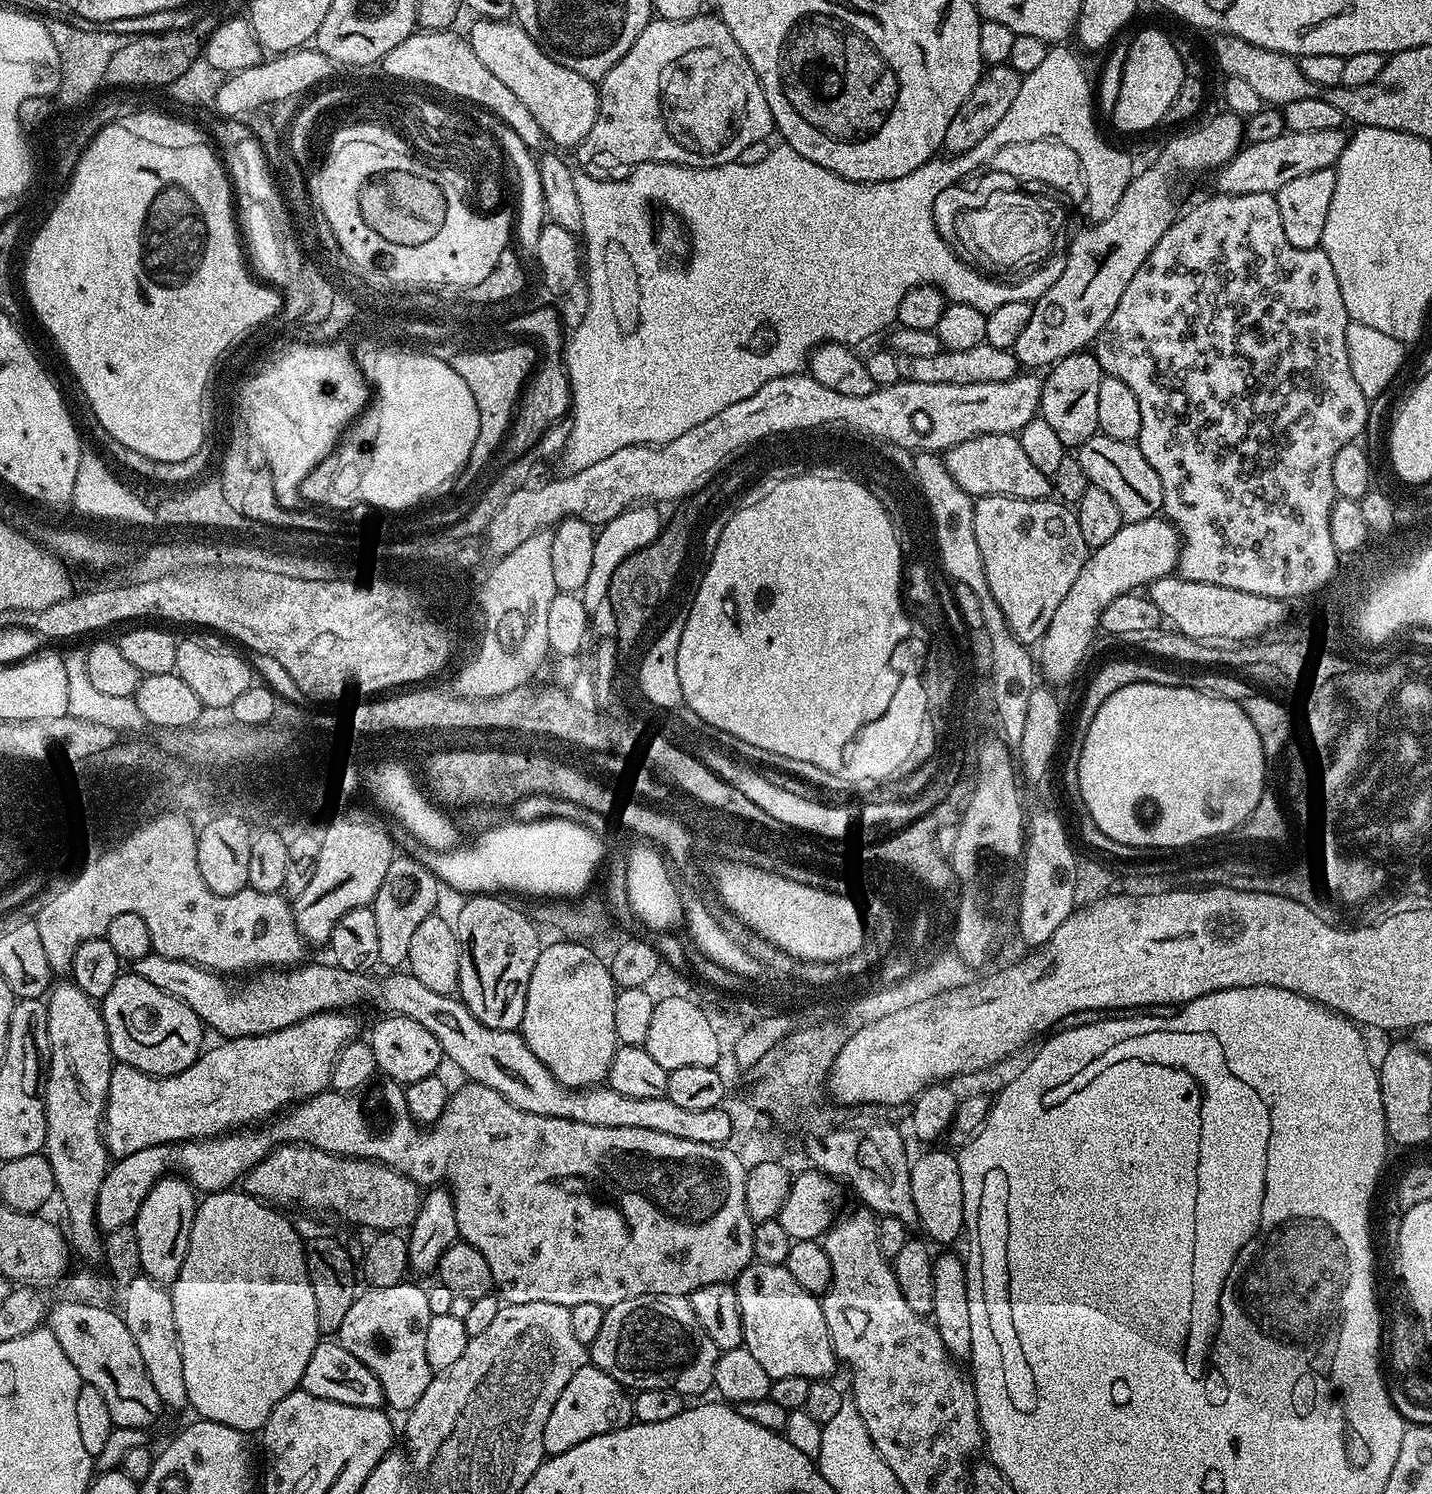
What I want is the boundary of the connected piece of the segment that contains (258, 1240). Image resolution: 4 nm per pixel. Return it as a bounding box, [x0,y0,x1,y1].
[170,1190,322,1434]

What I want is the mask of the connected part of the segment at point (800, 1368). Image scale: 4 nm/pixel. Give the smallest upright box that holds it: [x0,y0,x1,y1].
[734,1262,838,1381]

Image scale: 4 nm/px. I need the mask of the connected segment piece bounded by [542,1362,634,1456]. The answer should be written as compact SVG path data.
M591 1362L583 1364L578 1374L566 1382L566 1390L562 1390L558 1402L554 1402L554 1410L550 1410L550 1418L542 1434L545 1453L557 1456L578 1446L578 1442L586 1442L586 1438L598 1438L598 1434L613 1432L633 1423L632 1401L633 1397L624 1385L610 1378L610 1374Z

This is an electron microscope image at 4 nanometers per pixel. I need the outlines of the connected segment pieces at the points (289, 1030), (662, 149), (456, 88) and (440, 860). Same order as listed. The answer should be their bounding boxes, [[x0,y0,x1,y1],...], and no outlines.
[[102,1010,358,1158],[574,14,774,168],[382,30,542,150],[391,818,606,900]]

